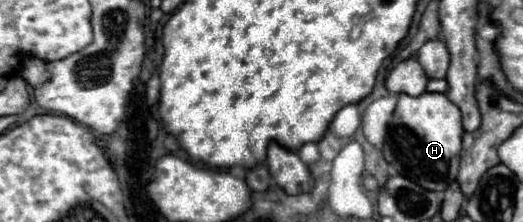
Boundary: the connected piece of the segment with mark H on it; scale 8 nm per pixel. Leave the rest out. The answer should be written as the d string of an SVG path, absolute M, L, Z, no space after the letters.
M423 93L419 97L399 95L387 133L387 159L399 175L409 177L423 189L445 191L459 173L463 133L461 111L443 93Z

